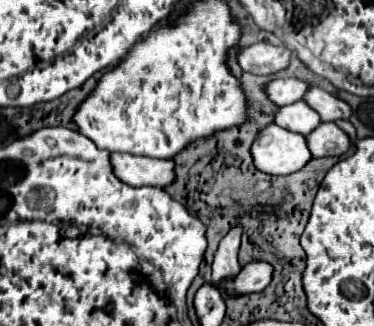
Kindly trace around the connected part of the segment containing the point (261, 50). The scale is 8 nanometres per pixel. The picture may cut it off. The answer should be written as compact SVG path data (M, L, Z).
M259 42L259 44L243 48L237 60L245 72L259 74L259 76L271 76L289 66L291 54L293 52L287 46L273 46L267 42Z

